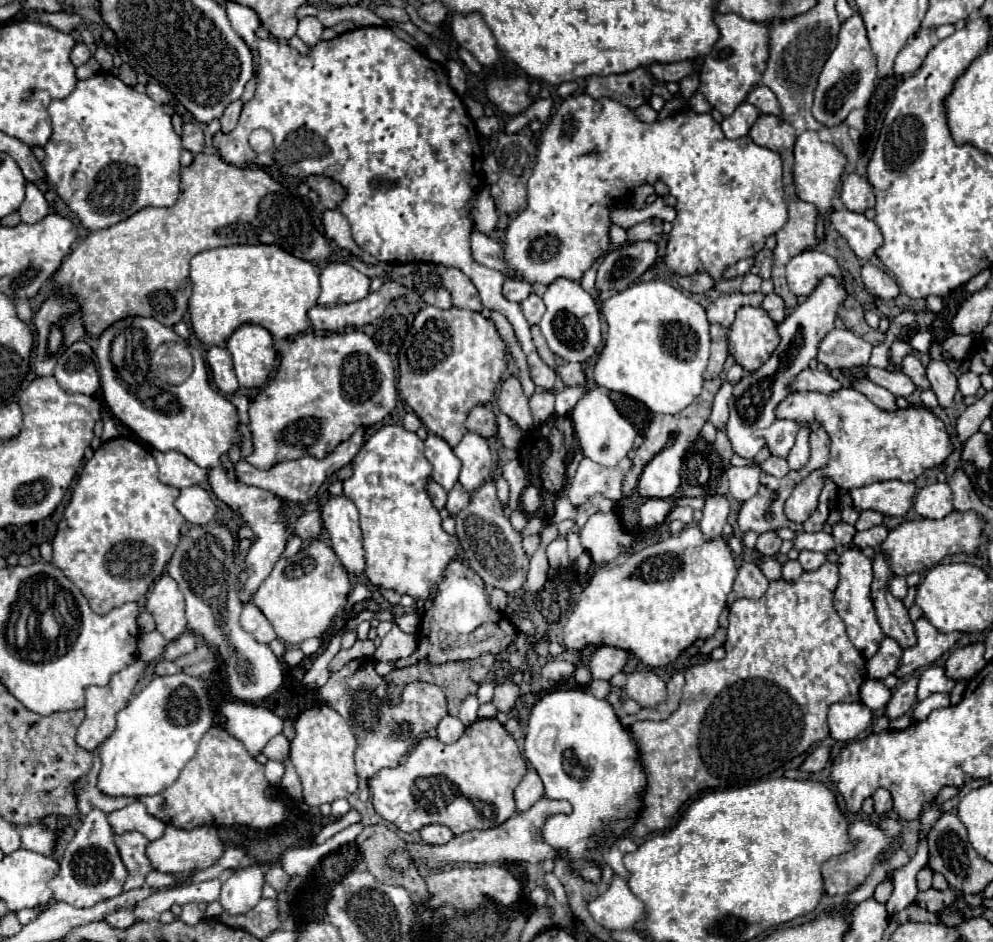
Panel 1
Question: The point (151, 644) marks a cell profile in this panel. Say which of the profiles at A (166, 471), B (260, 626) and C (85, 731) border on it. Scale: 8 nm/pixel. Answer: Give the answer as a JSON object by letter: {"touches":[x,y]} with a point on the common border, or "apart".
{"A":"apart","B":"apart","C":{"touches":[143,661]}}

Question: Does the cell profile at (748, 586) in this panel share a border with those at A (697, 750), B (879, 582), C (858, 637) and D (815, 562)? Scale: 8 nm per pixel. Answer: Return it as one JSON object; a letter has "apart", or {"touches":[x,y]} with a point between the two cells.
{"A":{"touches":[753,598]},"B":"apart","C":"apart","D":"apart"}

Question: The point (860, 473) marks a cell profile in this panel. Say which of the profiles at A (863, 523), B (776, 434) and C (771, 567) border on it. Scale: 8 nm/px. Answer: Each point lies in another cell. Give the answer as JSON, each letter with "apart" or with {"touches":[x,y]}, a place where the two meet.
{"A":"apart","B":{"touches":[790,419]},"C":"apart"}

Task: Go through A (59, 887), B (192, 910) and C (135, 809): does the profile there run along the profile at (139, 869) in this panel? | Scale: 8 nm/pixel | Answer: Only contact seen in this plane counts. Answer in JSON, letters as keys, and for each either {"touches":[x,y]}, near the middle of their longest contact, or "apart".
{"A":{"touches":[121,861]},"B":"apart","C":{"touches":[135,831]}}

